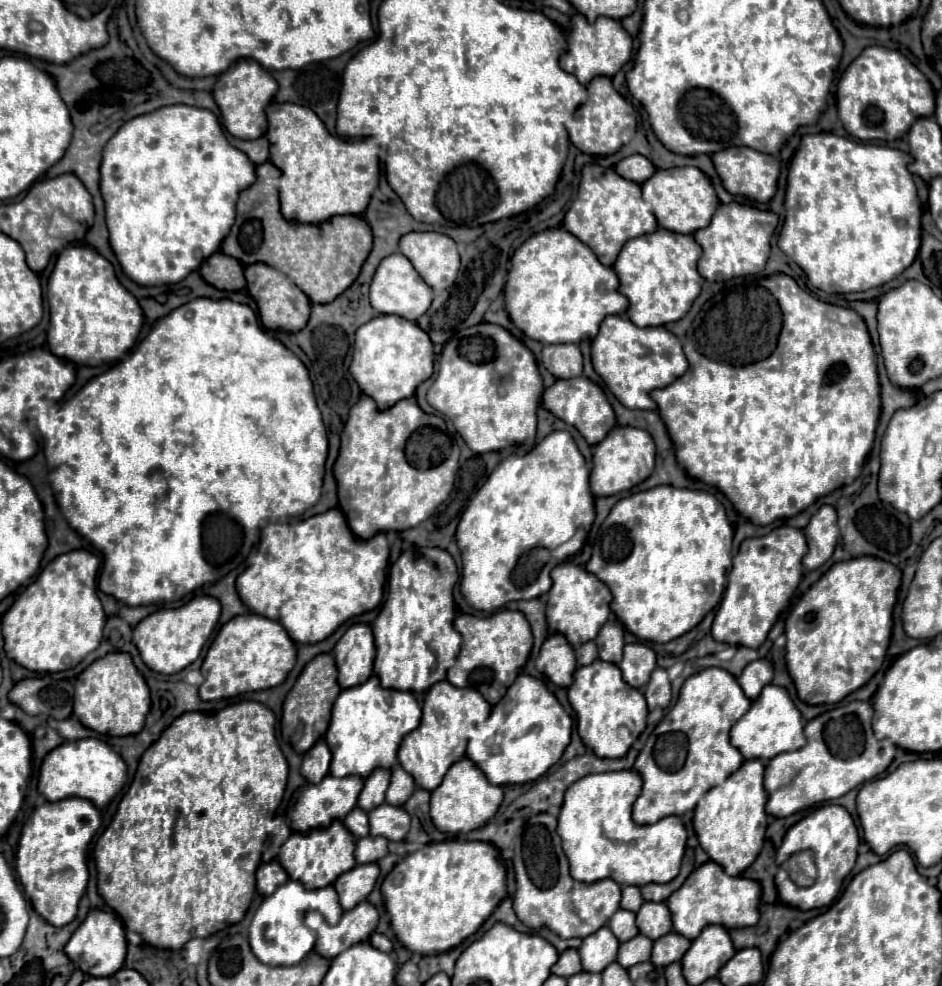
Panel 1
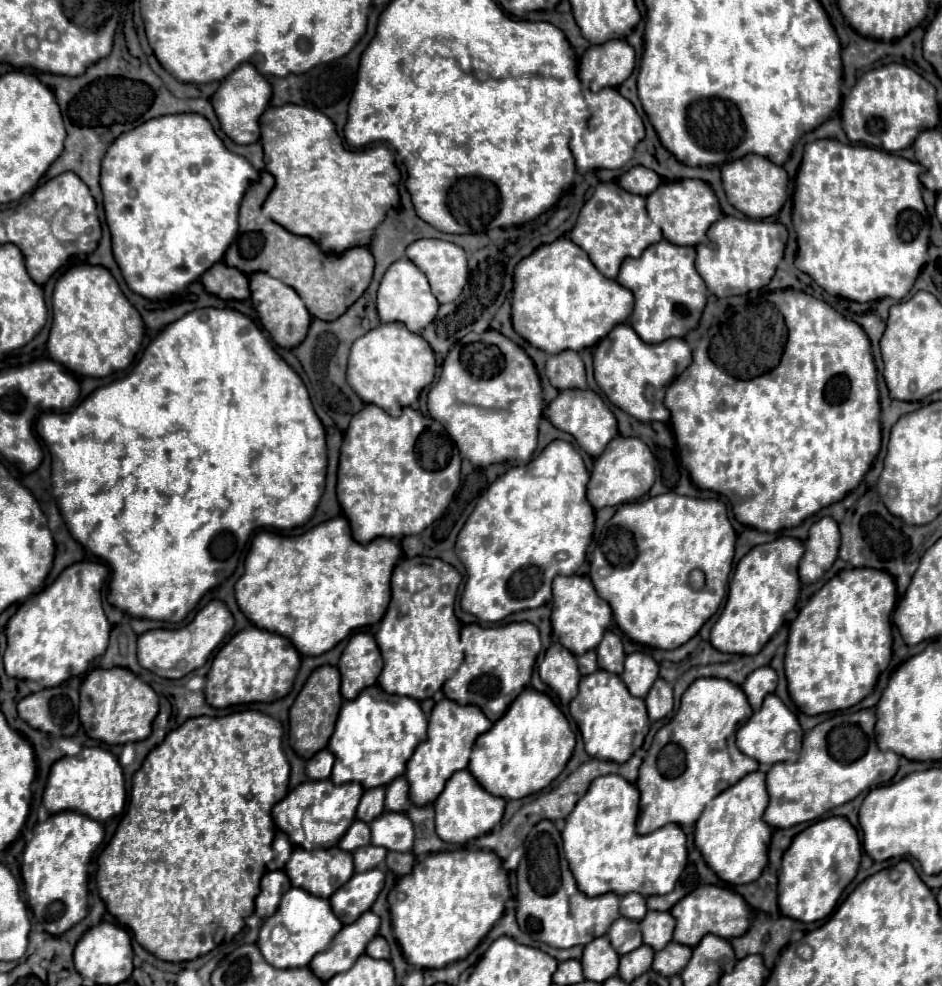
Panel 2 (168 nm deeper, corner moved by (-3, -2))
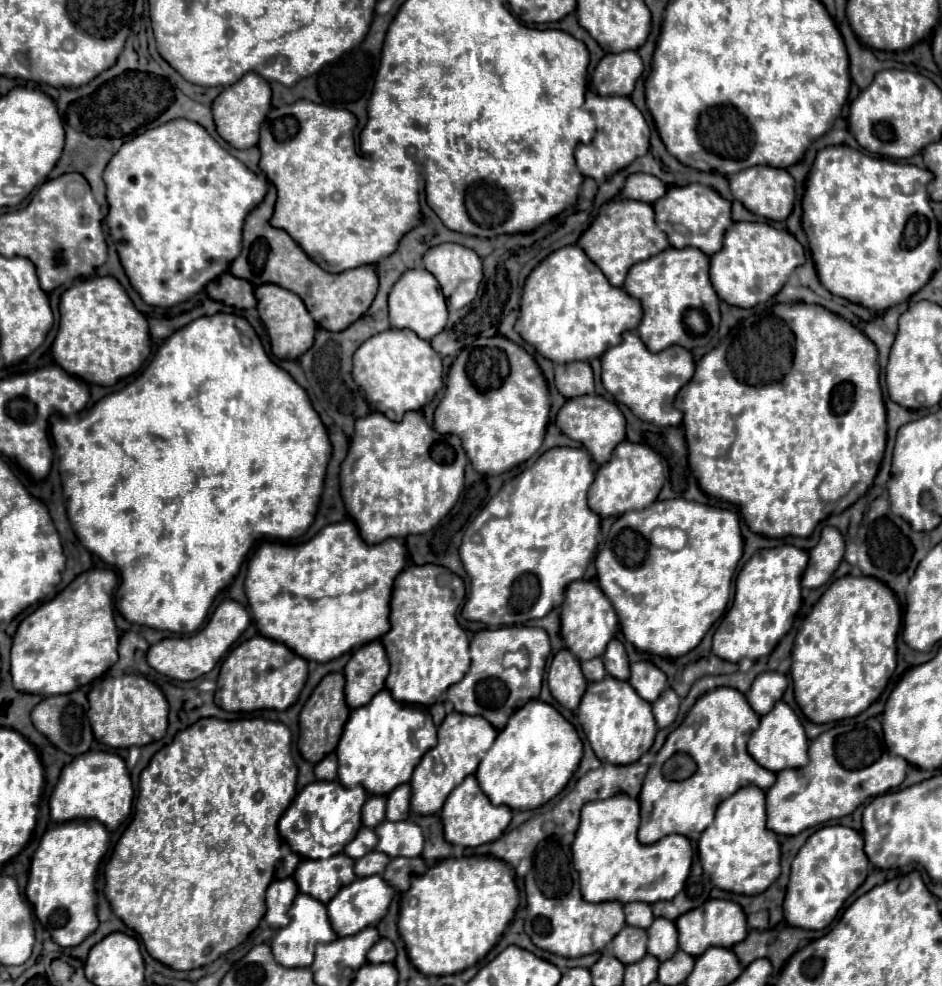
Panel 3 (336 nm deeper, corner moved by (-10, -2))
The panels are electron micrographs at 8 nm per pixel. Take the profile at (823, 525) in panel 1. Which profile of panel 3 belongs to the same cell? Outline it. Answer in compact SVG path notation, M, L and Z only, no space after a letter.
M824 527L822 537L814 549L810 549L810 563L804 571L802 585L816 589L822 587L838 569L844 557L844 537L836 527Z

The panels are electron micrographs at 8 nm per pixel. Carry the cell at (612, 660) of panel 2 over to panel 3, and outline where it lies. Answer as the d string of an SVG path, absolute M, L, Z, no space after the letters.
M612 639L612 641L608 643L608 649L606 649L606 653L602 655L602 661L604 661L604 667L606 667L608 675L612 675L612 677L616 677L616 679L620 679L620 681L626 681L626 679L628 679L630 663L628 663L624 645L622 645L618 639Z

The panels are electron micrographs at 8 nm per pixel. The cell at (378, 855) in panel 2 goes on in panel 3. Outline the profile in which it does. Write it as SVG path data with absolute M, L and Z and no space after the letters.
M366 853L364 857L356 859L356 865L354 865L354 871L358 877L368 877L368 875L376 875L376 873L384 873L386 865L388 865L390 857L384 857L384 853Z

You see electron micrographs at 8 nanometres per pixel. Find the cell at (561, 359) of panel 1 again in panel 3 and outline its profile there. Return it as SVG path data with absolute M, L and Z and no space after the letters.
M570 361L564 365L556 365L554 373L556 387L566 399L594 393L594 377L588 361Z

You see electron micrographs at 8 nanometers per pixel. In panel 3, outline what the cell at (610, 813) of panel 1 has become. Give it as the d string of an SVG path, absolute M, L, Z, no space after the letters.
M616 793L602 801L590 801L582 807L580 827L572 843L572 863L580 873L580 891L586 901L656 903L680 893L692 865L692 845L688 837L668 835L652 845L642 845L636 837L638 827L640 805L626 793Z

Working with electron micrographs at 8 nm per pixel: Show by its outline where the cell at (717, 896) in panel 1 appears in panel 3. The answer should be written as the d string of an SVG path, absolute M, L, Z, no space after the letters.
M708 899L704 905L680 915L676 919L676 927L680 929L680 949L692 957L702 955L708 947L734 947L744 941L748 935L746 913L736 901L730 899Z

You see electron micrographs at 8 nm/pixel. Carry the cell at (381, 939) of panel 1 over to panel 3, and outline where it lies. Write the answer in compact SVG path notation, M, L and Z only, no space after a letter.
M380 939L368 951L368 961L370 963L392 963L394 959L396 959L396 947L390 939Z

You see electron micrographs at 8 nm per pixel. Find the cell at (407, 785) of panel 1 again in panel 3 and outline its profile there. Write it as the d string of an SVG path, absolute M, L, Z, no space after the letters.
M408 783L398 785L392 793L388 793L386 801L386 819L388 821L402 821L408 819L410 813L410 797L412 797L412 789Z

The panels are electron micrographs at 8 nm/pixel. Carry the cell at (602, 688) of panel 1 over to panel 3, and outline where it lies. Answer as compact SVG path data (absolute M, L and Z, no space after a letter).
M606 675L604 681L588 683L588 693L584 693L578 707L578 719L596 757L614 765L638 761L652 747L658 731L650 703L644 701L628 681L616 681L616 677L610 675Z

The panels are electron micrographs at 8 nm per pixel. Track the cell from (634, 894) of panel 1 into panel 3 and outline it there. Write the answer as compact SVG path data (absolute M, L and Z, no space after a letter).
M642 901L626 903L624 913L626 913L626 923L632 925L632 927L648 929L648 925L652 925L652 921L654 921L652 907L648 903L642 903Z

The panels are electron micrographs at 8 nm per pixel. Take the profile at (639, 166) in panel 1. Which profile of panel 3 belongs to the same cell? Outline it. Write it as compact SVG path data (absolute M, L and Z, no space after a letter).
M634 173L626 179L626 185L624 185L620 197L654 203L656 199L660 199L666 193L666 189L668 187L658 177L648 175L648 173Z

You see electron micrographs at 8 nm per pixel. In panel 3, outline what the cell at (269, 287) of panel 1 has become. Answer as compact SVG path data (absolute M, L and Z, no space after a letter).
M264 283L260 287L256 287L254 291L256 299L258 299L258 313L260 313L260 319L262 323L266 325L266 331L270 335L270 345L272 345L272 353L278 357L278 359L298 359L302 353L306 353L310 347L312 347L312 341L314 341L314 333L318 329L316 321L310 317L304 301L280 287L280 285L274 285L274 283Z

